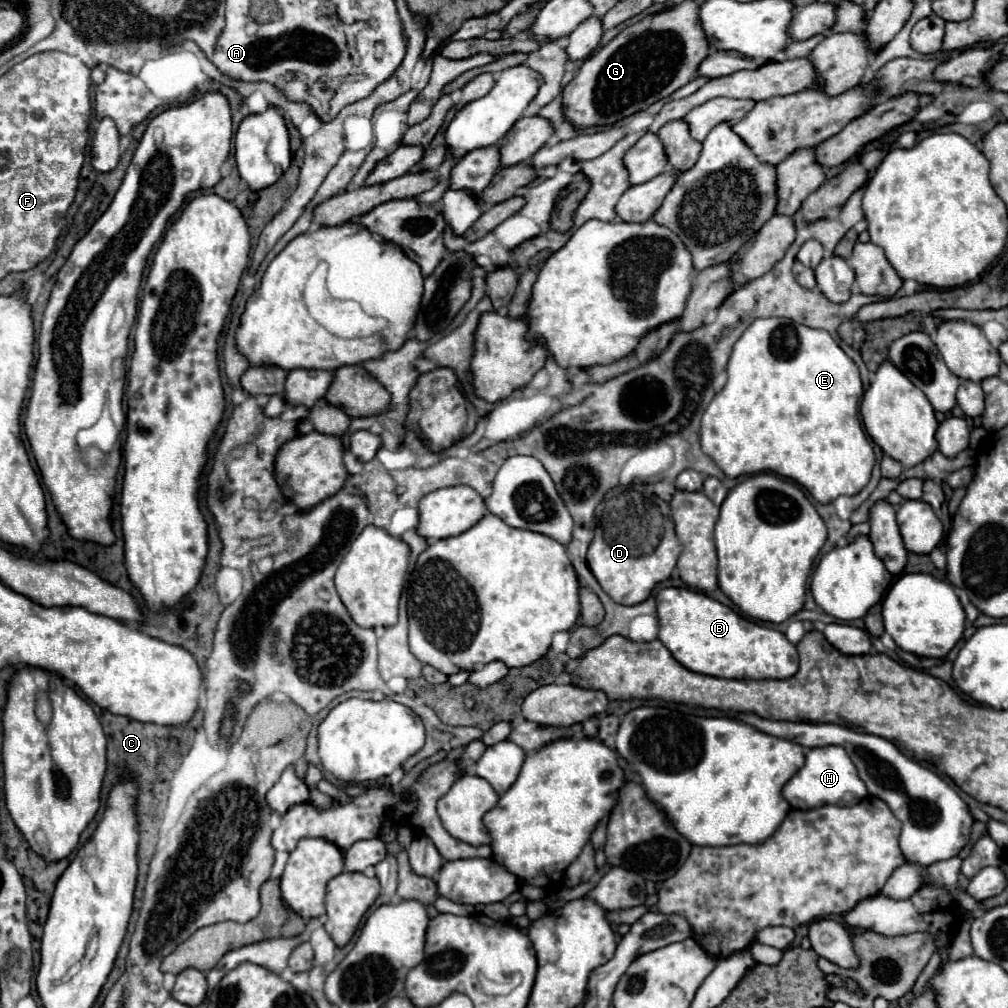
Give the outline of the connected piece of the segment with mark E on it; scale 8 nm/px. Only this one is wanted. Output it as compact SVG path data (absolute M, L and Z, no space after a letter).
M784 317L758 319L734 343L734 349L732 349L732 355L730 355L726 371L728 371L728 381L726 381L724 389L720 393L716 393L716 397L712 399L708 409L704 411L702 429L700 429L700 445L702 445L702 451L708 457L712 457L716 461L716 465L728 477L734 479L734 477L740 477L740 475L754 475L754 473L772 471L772 473L776 473L780 477L792 479L798 485L802 485L818 503L830 503L840 495L856 495L868 485L870 473L872 473L872 467L874 467L874 451L872 451L872 445L868 443L868 439L864 435L864 429L862 429L862 423L858 419L858 405L860 405L860 397L864 393L862 379L860 379L856 363L838 347L836 341L830 341L830 335L826 331L810 329L806 325L794 323L794 321L784 319Z

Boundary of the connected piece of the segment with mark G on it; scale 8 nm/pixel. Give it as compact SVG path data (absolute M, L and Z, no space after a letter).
M684 1L648 15L622 29L608 45L590 55L562 91L562 111L566 121L576 129L614 125L690 83L700 61L708 55L706 37L702 37L696 11L696 1Z

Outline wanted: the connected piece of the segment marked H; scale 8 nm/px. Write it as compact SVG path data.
M826 745L826 747L810 749L810 753L806 753L804 767L798 769L798 773L784 785L782 795L792 809L810 811L824 805L852 807L868 795L868 789L866 785L862 785L862 779L858 777L858 771L850 761L848 753L838 745Z

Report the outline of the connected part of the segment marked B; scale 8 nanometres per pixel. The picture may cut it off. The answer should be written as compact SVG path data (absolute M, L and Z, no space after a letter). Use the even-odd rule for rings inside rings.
M668 587L658 591L656 609L658 609L658 639L666 645L666 649L674 655L674 659L680 665L684 665L694 673L724 679L788 679L798 671L796 647L780 631L758 625L704 593Z

